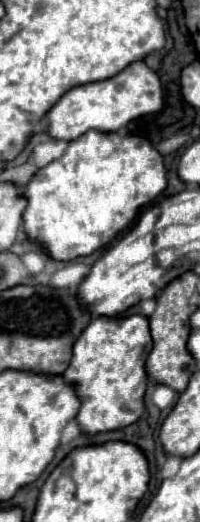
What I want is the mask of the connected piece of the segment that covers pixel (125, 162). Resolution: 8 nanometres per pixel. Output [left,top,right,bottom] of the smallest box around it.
[24,131,168,261]

